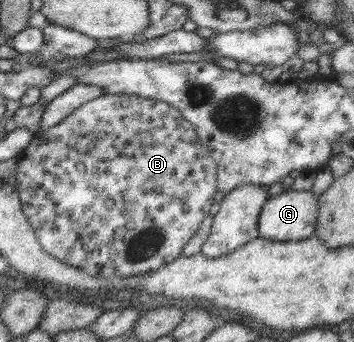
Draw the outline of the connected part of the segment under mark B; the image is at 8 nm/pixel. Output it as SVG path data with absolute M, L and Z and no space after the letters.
M105 93L84 102L58 125L34 132L18 159L18 197L40 245L92 277L148 274L172 263L208 217L218 190L216 162L180 110L130 93Z

